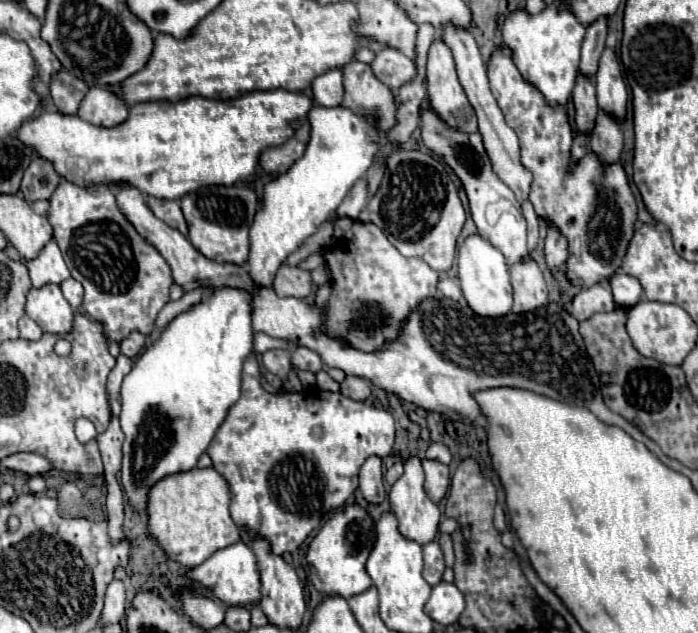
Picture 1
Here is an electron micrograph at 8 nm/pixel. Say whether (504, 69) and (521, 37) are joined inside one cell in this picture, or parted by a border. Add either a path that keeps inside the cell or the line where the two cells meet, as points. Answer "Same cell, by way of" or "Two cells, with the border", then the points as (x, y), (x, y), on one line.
Two cells, with the border (503, 46), (506, 46), (511, 51), (514, 65), (517, 65), (522, 77), (527, 82), (530, 82), (530, 85), (536, 87), (551, 106), (566, 107)

